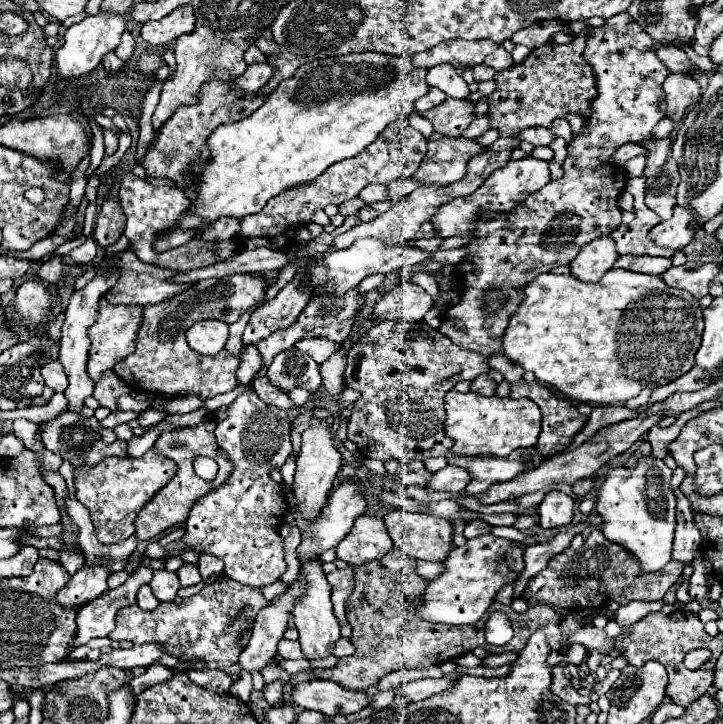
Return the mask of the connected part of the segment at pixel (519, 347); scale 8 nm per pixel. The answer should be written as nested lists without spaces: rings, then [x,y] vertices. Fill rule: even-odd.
[[[610,269],[598,283],[584,283],[572,275],[542,273],[526,285],[524,301],[502,339],[502,355],[534,371],[540,383],[556,387],[578,403],[618,405],[638,397],[644,387],[656,389],[682,377],[694,367],[704,319],[698,299],[680,289],[670,289],[660,277]]]

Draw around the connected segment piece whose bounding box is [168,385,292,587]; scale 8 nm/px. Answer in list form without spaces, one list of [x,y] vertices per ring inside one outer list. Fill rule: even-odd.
[[[250,385],[242,395],[238,395],[232,405],[228,407],[226,419],[216,423],[216,441],[218,447],[222,447],[228,453],[228,459],[234,463],[234,473],[230,475],[228,483],[214,489],[206,497],[202,497],[190,511],[186,521],[186,533],[180,541],[174,541],[168,545],[168,551],[172,551],[172,557],[182,555],[188,549],[194,549],[196,553],[208,553],[216,555],[226,565],[226,575],[242,585],[248,587],[264,587],[280,579],[286,571],[284,561],[284,549],[282,549],[282,537],[278,535],[280,523],[284,519],[284,513],[288,511],[288,503],[284,493],[278,489],[278,483],[270,479],[270,467],[284,465],[288,455],[292,453],[290,447],[290,419],[286,411],[266,405],[256,395],[254,387]]]

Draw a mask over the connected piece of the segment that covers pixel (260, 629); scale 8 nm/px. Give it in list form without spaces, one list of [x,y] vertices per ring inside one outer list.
[[[296,579],[294,585],[288,589],[288,593],[284,593],[274,603],[258,611],[252,637],[246,649],[238,657],[240,669],[254,673],[254,671],[262,671],[270,663],[270,659],[276,655],[278,641],[288,629],[294,601],[302,595],[302,591],[304,591],[304,583]]]

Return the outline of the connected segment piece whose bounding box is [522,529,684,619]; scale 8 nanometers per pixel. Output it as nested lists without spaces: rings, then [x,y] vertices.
[[[594,529],[580,549],[568,547],[560,555],[552,557],[546,569],[542,569],[528,581],[522,599],[530,607],[548,605],[558,613],[560,619],[564,619],[568,613],[578,609],[600,611],[610,599],[618,605],[626,605],[628,601],[636,599],[660,601],[664,593],[680,579],[682,569],[682,563],[670,561],[664,569],[656,573],[642,573],[638,561],[626,549],[620,549],[620,545],[610,543],[608,539],[604,539],[600,529]]]

